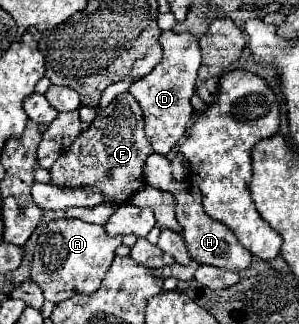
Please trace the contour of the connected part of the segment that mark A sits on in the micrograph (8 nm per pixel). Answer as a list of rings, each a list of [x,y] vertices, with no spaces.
[[[77,218],[53,220],[37,238],[31,280],[41,286],[45,300],[53,304],[59,304],[75,294],[93,294],[101,286],[101,280],[105,278],[119,244],[121,236],[107,236],[103,226],[87,224]]]

